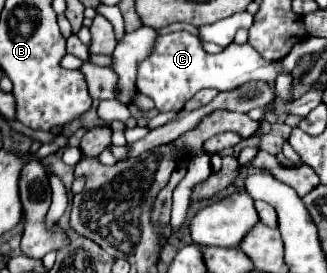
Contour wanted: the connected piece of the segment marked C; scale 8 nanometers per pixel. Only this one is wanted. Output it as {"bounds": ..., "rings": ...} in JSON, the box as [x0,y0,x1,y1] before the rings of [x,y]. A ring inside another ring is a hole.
{"bounds":[136,31,290,111],"rings":[[[176,31],[170,35],[162,35],[160,41],[156,41],[156,49],[152,57],[140,63],[136,87],[140,93],[150,95],[154,99],[158,111],[178,111],[200,89],[212,87],[218,91],[228,91],[228,89],[238,89],[250,81],[262,81],[272,85],[280,73],[290,73],[290,71],[284,71],[280,61],[264,59],[248,43],[244,45],[232,43],[222,53],[210,55],[202,49],[202,43],[196,35],[190,35],[188,31]]]}

